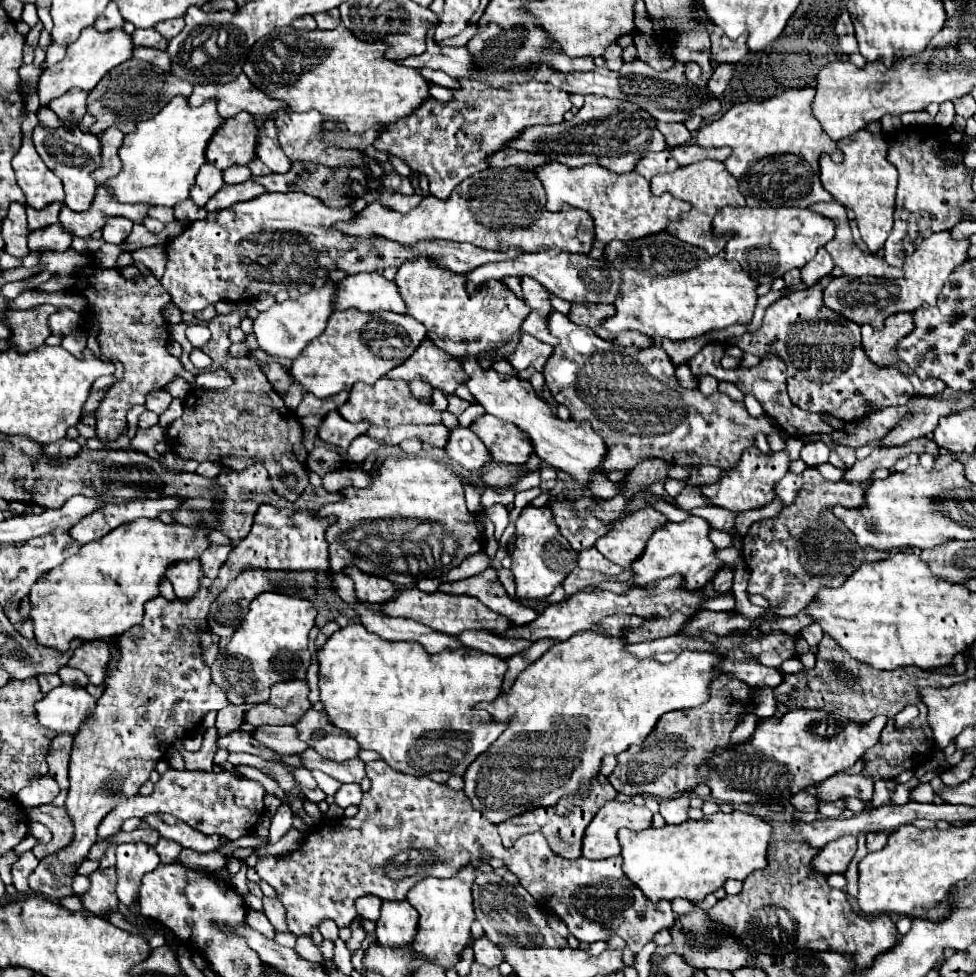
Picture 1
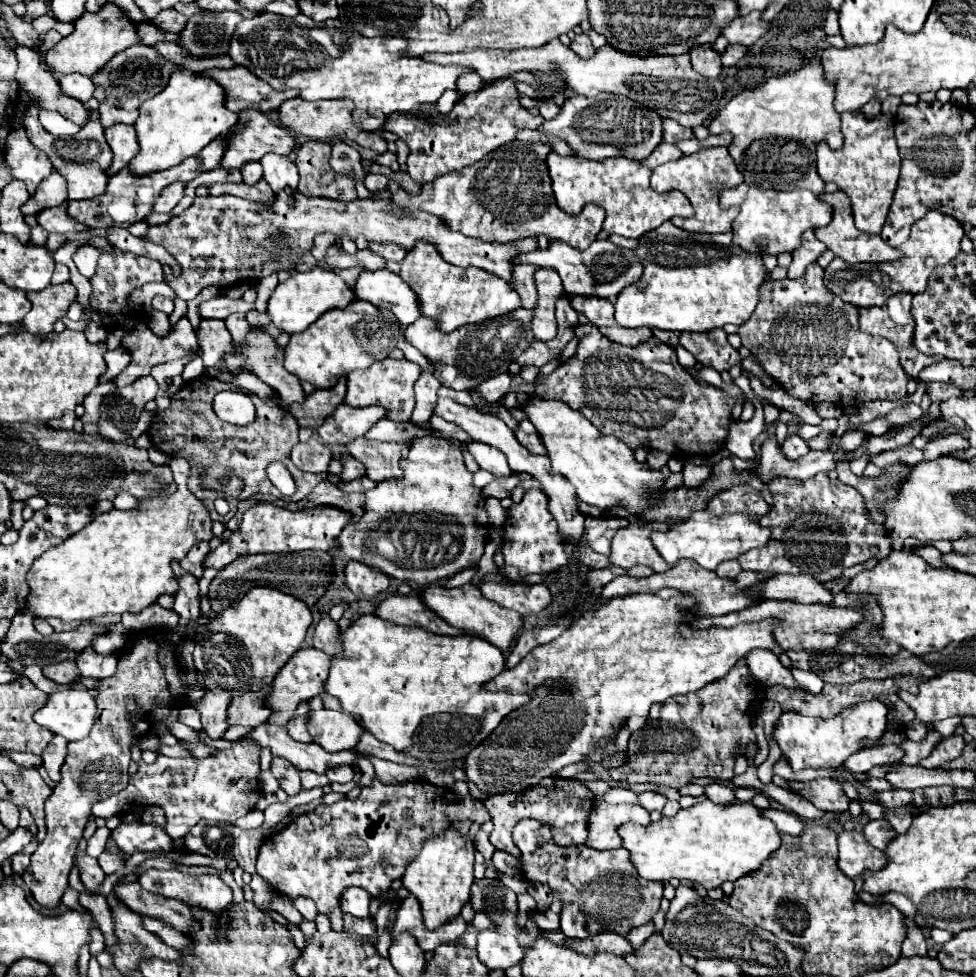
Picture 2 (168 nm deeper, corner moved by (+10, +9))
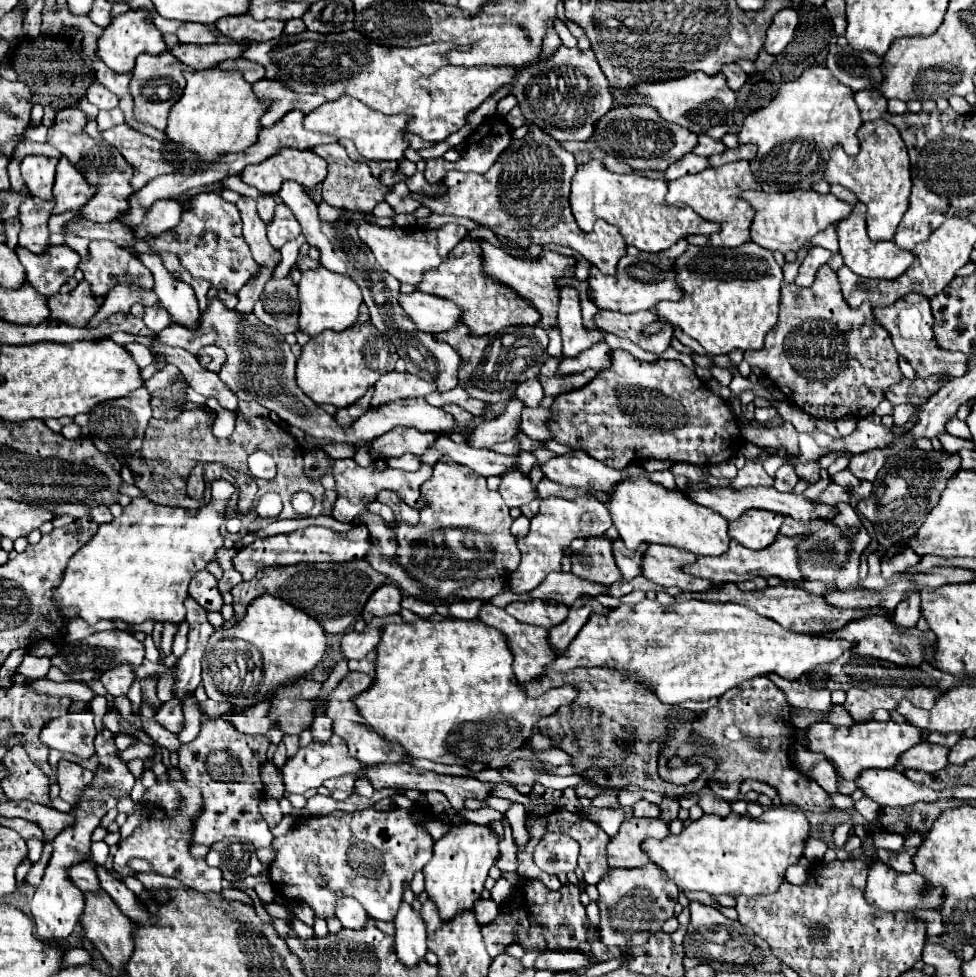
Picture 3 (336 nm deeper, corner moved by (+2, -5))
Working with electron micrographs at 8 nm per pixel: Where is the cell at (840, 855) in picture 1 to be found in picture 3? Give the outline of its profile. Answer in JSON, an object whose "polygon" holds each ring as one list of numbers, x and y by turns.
{"polygon":[[872,859,868,867,868,879,864,887,864,899,884,911,912,911,912,909,934,909,940,907,942,891,940,889,926,889,926,881,922,875,916,873,898,873,880,859]]}

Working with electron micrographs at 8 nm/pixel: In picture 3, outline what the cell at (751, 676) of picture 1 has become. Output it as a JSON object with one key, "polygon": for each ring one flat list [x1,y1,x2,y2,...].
{"polygon":[[776,673,768,675,768,679,786,695,786,699,792,707,810,709,816,713,828,713,830,711,828,705,832,705,832,703,830,703,830,691,828,689,812,689,808,685,802,685,800,681,782,679]]}

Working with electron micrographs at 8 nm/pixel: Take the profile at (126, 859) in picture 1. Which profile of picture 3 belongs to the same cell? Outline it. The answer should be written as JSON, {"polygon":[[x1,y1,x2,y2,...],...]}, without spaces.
{"polygon":[[170,767,170,779,176,783,176,789,182,793,184,803,178,811,178,815,174,819,164,817,162,821,142,821,134,833,120,841,118,851,114,855,114,870,122,876,133,876,135,871,128,866,128,859,132,857,140,857,152,863,152,869,160,875,166,877,174,877,178,881,182,881,184,885,188,885,190,889,196,889,200,893,220,893,222,891,222,871,216,867,208,867,204,859,192,859,188,849,188,833,192,831,192,819,196,817,196,811,200,811,200,791,196,791,196,787,188,787,182,779,180,779,180,771,176,771,176,767]]}

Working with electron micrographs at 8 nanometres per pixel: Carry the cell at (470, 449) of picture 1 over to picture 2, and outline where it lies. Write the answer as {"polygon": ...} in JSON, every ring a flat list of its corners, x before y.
{"polygon":[[476,441,468,443,468,449,472,453,472,457,476,459,476,463,494,473,494,475,512,475,512,471,508,469,508,463,506,463,506,457,504,453,500,453,496,447,490,447,490,445,480,445]]}

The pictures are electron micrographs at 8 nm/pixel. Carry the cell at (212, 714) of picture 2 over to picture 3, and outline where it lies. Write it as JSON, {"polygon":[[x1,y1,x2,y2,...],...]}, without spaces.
{"polygon":[[267,702,258,703,256,707,252,707,250,711,246,713,228,713,228,715,222,715,220,719,234,725,240,733,246,733,246,735,258,735,258,733,266,733,270,727,272,727,272,721,266,719,266,713,270,709,270,704]]}

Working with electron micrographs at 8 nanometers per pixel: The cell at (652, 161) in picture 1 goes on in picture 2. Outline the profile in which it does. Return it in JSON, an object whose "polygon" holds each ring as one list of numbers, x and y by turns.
{"polygon":[[660,143,660,145,652,151,652,155,650,155,650,157,646,157,642,163,644,163,646,167,654,169,654,167,658,167,658,165,662,165,662,163,676,161,676,159,680,159,680,157,682,157,682,153,680,153,680,149,678,149,676,145]]}

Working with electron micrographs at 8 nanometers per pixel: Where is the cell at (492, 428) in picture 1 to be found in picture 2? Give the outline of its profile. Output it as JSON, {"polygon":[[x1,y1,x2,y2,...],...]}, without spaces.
{"polygon":[[520,421,520,427,516,429,516,437,530,453,546,455,544,445,540,445,540,433,536,433,536,429,532,429,530,421]]}

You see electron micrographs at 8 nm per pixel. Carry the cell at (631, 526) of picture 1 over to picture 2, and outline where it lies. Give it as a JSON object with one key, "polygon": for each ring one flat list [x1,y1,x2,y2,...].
{"polygon":[[648,523,644,527,628,525,620,529,612,541,610,563,630,569,634,565,648,565,654,571,668,571,670,565,660,557,656,547,650,541,650,533,668,531,666,523]]}

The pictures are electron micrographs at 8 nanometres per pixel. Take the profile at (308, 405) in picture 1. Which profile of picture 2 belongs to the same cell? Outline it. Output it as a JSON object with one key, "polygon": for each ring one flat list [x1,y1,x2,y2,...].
{"polygon":[[336,383,332,389,318,389,306,397,302,405,292,405,290,413,296,417,300,427,320,427,336,405,344,403,346,383]]}

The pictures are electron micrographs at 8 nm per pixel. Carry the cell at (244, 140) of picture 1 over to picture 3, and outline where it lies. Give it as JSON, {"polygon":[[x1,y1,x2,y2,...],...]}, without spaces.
{"polygon":[[282,147,276,155,258,165,248,165,240,179,260,193,276,193,284,179,294,179,302,187,316,187,326,179,326,163,310,149]]}

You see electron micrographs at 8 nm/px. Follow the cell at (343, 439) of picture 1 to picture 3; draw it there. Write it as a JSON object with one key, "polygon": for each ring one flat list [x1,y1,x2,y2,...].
{"polygon":[[394,427,388,433,366,441,364,445,380,457,400,457,404,453,414,453,420,457,436,439,438,435,430,431,422,433,412,427]]}

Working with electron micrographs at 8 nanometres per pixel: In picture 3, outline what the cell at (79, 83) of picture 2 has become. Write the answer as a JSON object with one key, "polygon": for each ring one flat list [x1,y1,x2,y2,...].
{"polygon":[[90,85,86,91,86,99,96,105,98,109,114,109,118,105,118,97,114,93,110,93,106,87,102,85]]}

